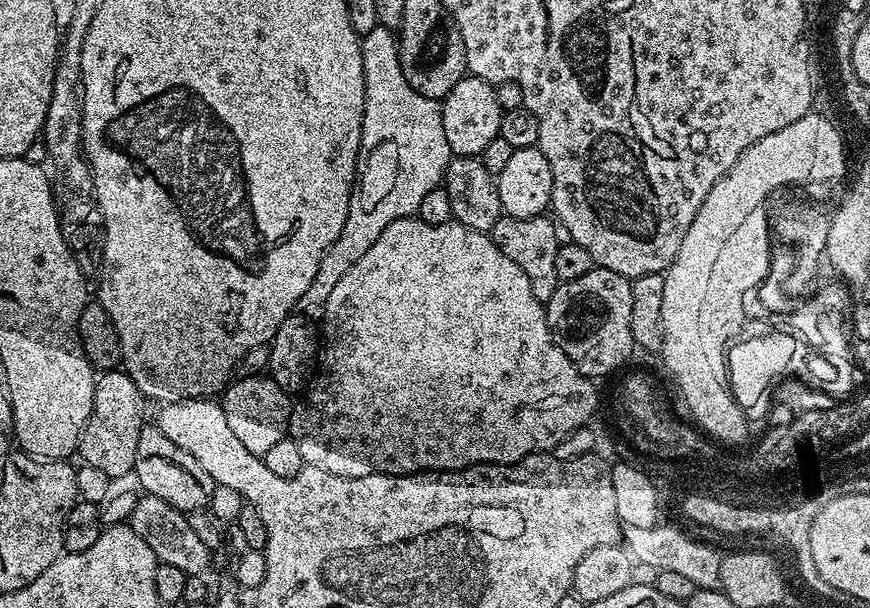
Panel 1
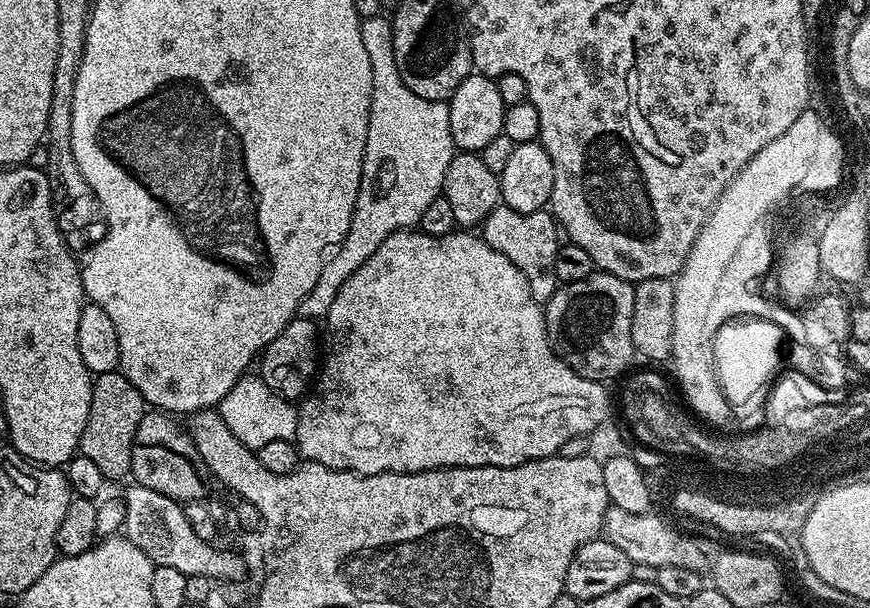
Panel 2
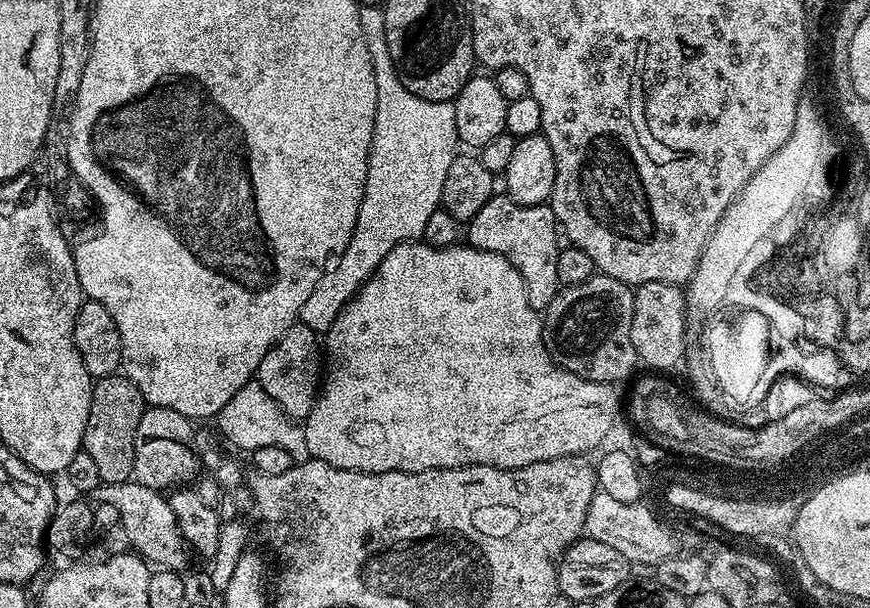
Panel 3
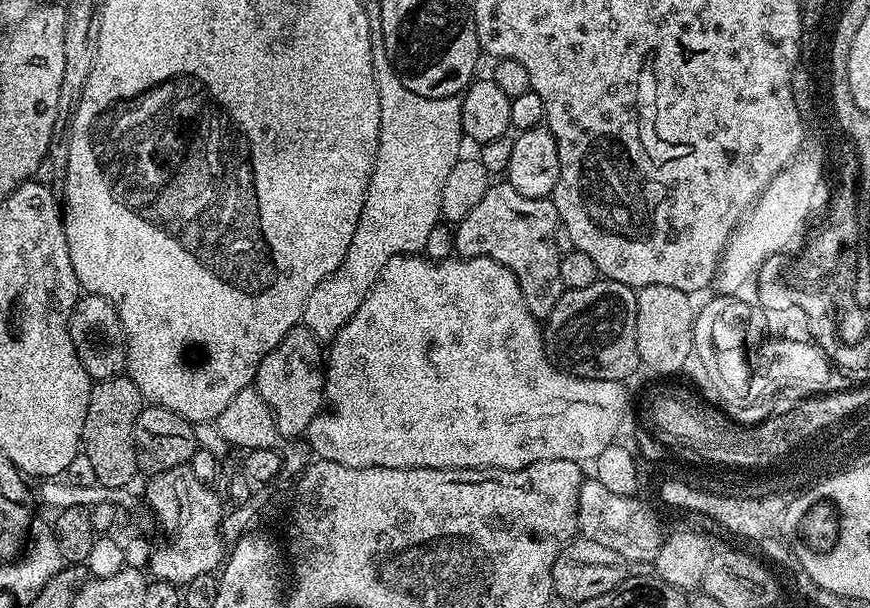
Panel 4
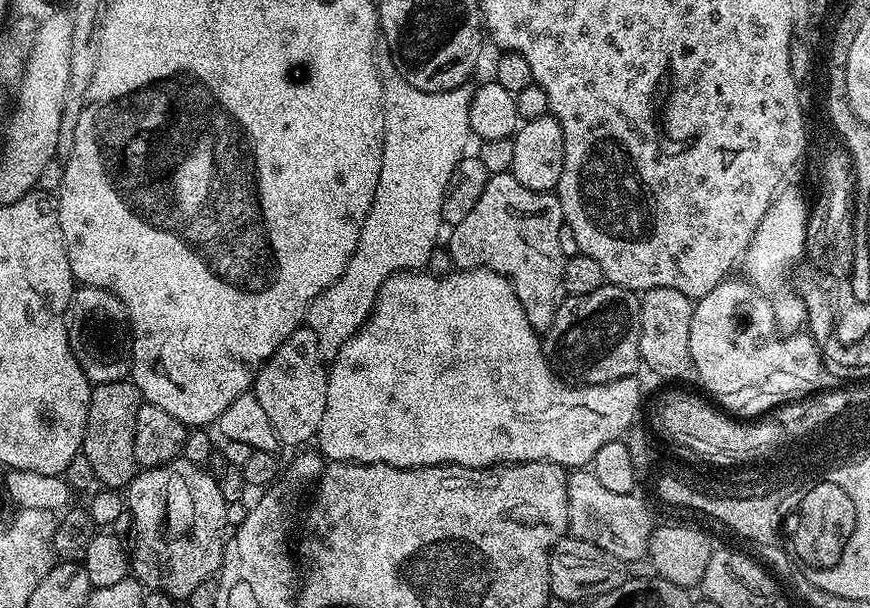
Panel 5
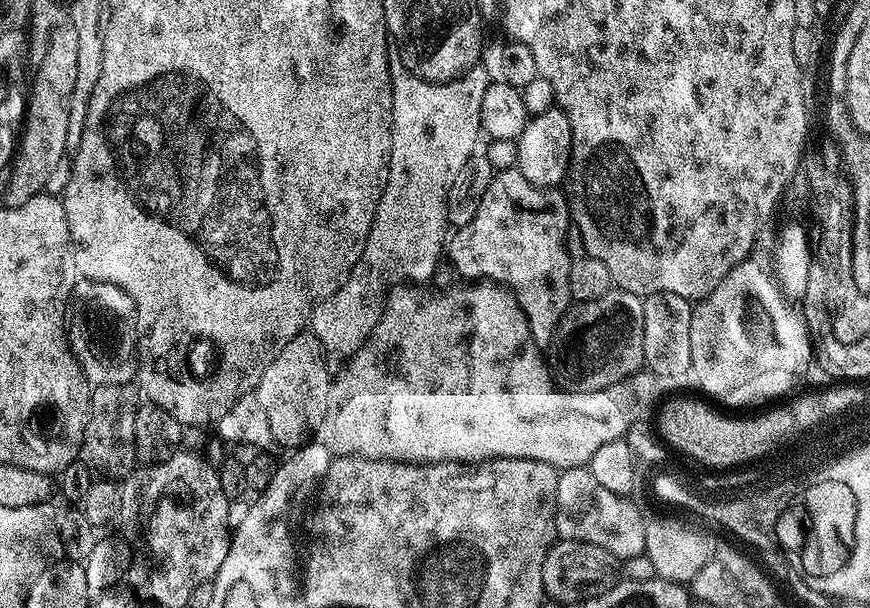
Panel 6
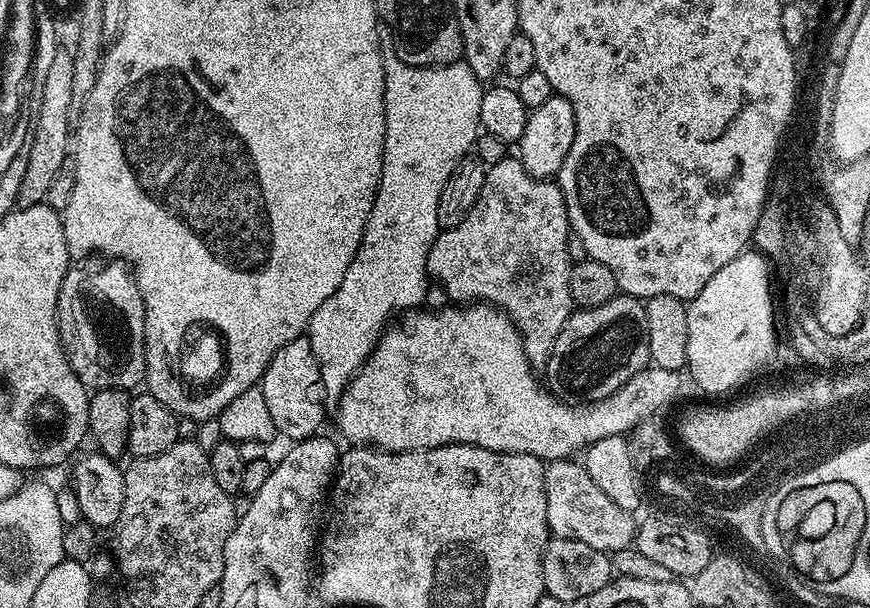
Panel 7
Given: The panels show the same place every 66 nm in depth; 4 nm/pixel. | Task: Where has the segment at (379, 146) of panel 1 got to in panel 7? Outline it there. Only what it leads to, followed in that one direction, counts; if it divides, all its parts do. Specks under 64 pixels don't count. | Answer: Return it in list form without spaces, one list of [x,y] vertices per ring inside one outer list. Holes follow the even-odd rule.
[[[388,50],[384,52],[384,77],[386,142],[378,194],[374,198],[362,242],[354,254],[354,262],[350,262],[342,278],[342,286],[338,286],[338,290],[334,290],[334,294],[318,306],[318,310],[314,310],[306,329],[307,338],[314,346],[314,354],[320,363],[320,381],[324,383],[325,393],[332,398],[344,393],[356,371],[380,341],[381,332],[393,319],[391,316],[395,312],[404,314],[419,309],[423,305],[424,293],[430,283],[428,255],[432,243],[442,231],[438,222],[438,202],[456,167],[473,151],[481,131],[480,111],[486,88],[468,64],[457,62],[444,64],[441,68],[419,68],[402,62],[395,51]]]

